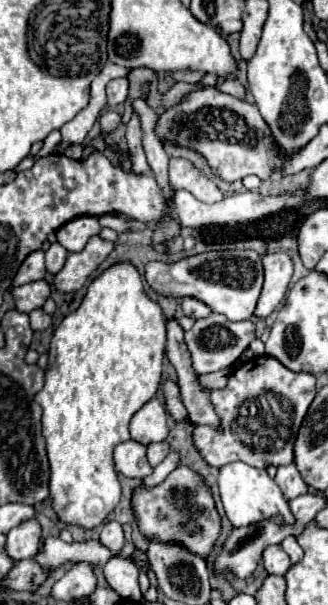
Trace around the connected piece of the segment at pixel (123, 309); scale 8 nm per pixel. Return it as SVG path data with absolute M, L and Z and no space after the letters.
M118 261L114 265L110 265L106 271L102 271L88 287L80 307L66 315L60 323L60 327L54 331L54 337L50 341L50 361L46 367L46 383L42 387L42 391L36 395L36 401L42 405L44 413L42 413L42 433L46 437L46 451L48 451L48 461L50 461L50 497L54 503L54 509L58 513L58 517L66 523L76 523L84 529L96 527L100 525L108 513L118 505L120 501L120 483L116 477L116 469L114 469L114 461L112 461L112 451L118 443L128 441L130 433L128 433L128 423L132 419L132 415L144 405L148 403L160 385L160 377L162 377L162 359L164 359L164 351L166 351L166 327L164 327L164 313L160 309L160 305L156 301L152 301L146 295L144 289L144 281L142 275L138 273L138 269L130 263L130 261Z

